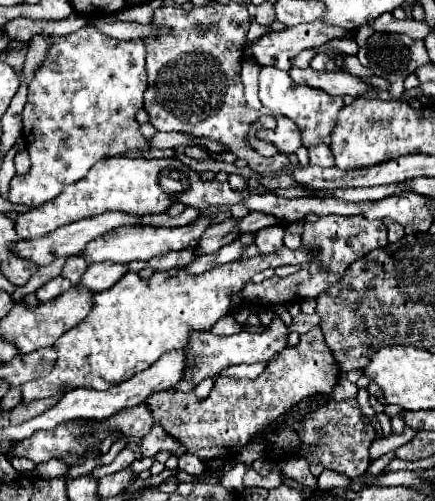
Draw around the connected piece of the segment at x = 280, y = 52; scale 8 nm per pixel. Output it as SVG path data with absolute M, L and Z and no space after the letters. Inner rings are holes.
M322 21L292 25L282 31L272 31L262 35L256 41L246 41L242 45L242 53L252 57L258 65L272 65L282 71L290 69L294 57L310 47L320 47L330 39L354 35L354 31L346 29L330 29L330 25L322 25Z

